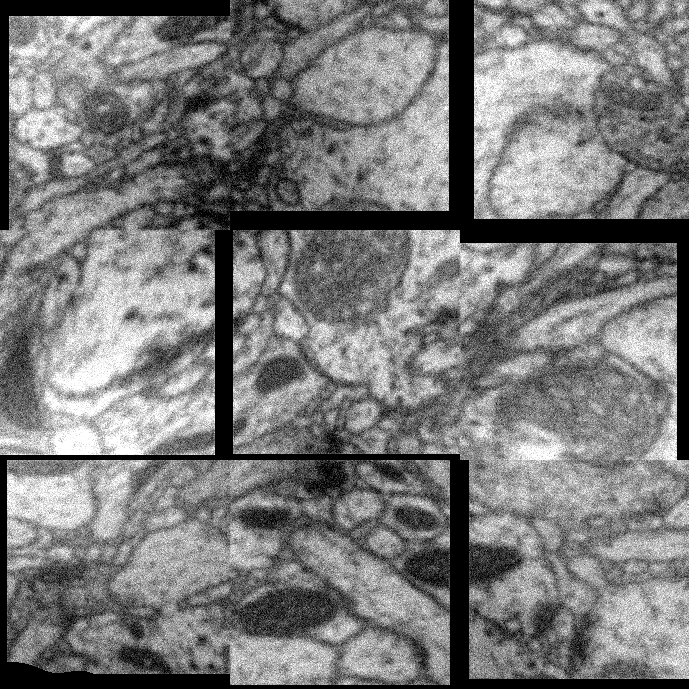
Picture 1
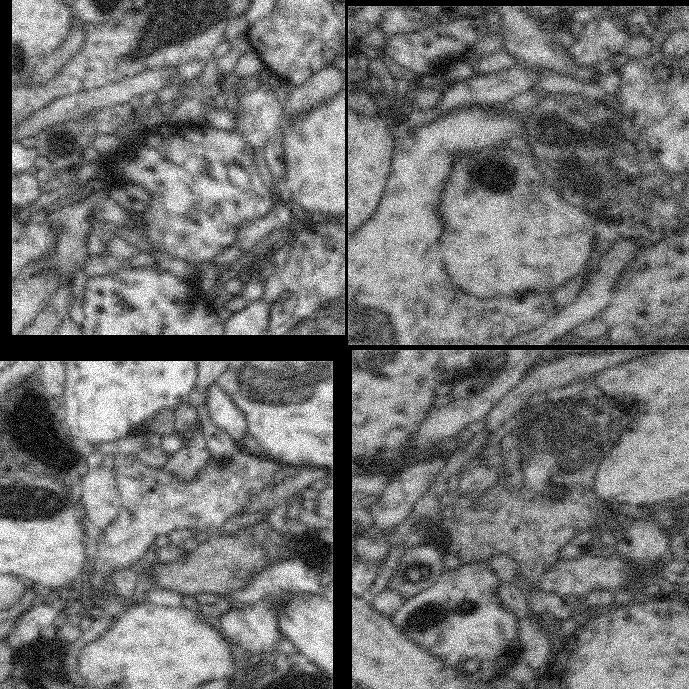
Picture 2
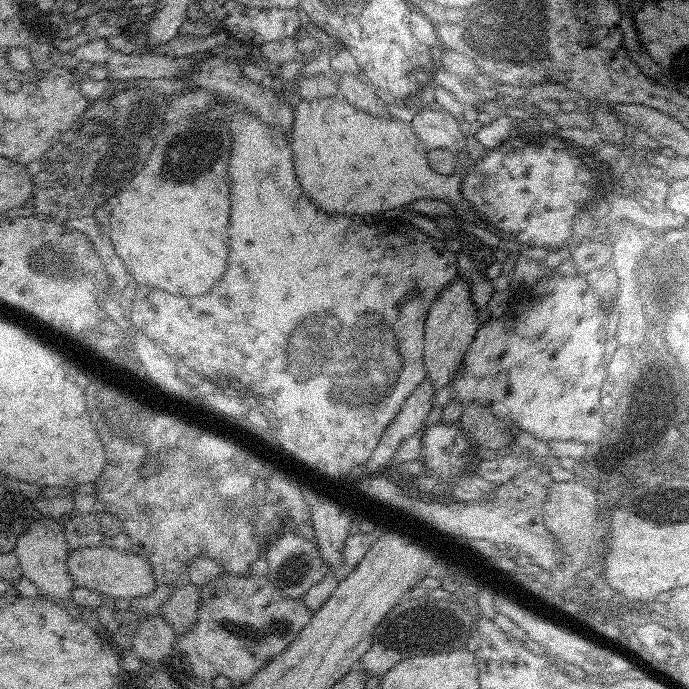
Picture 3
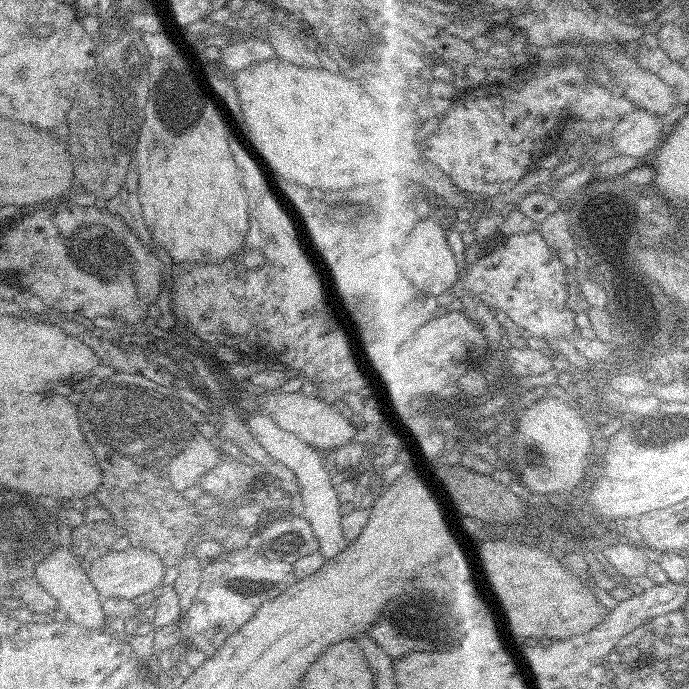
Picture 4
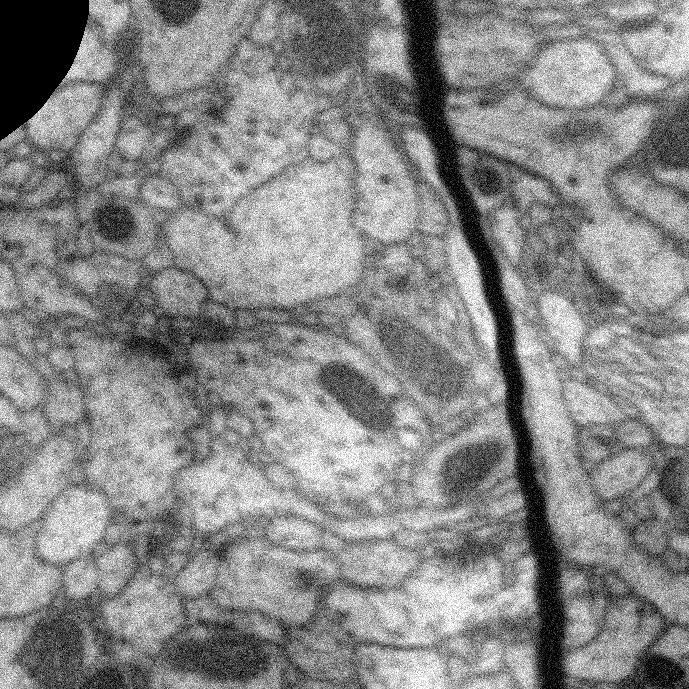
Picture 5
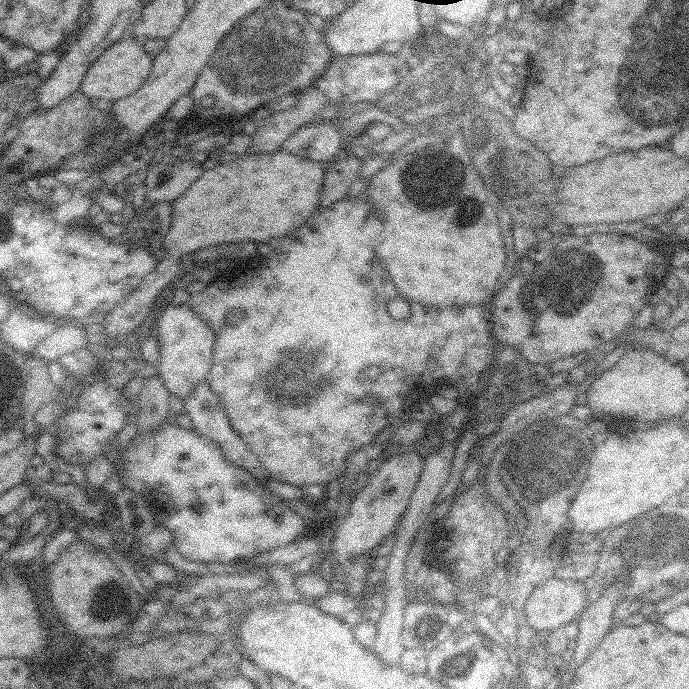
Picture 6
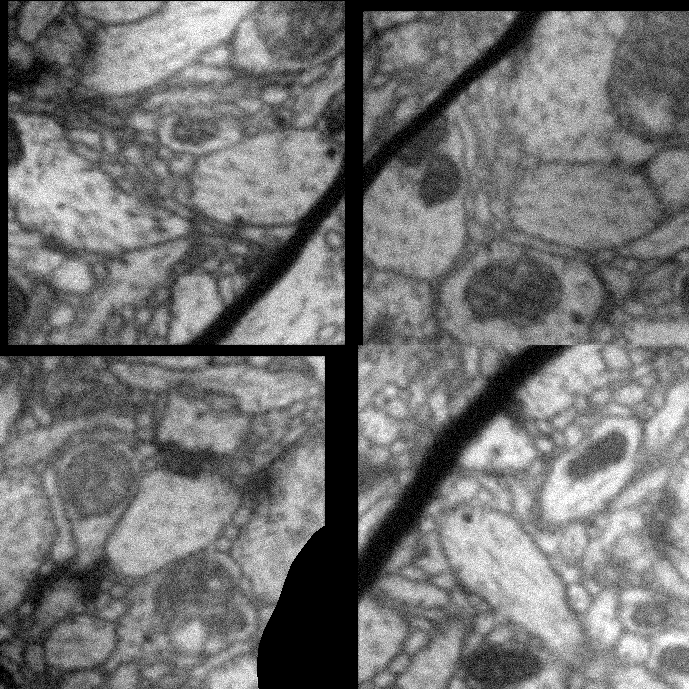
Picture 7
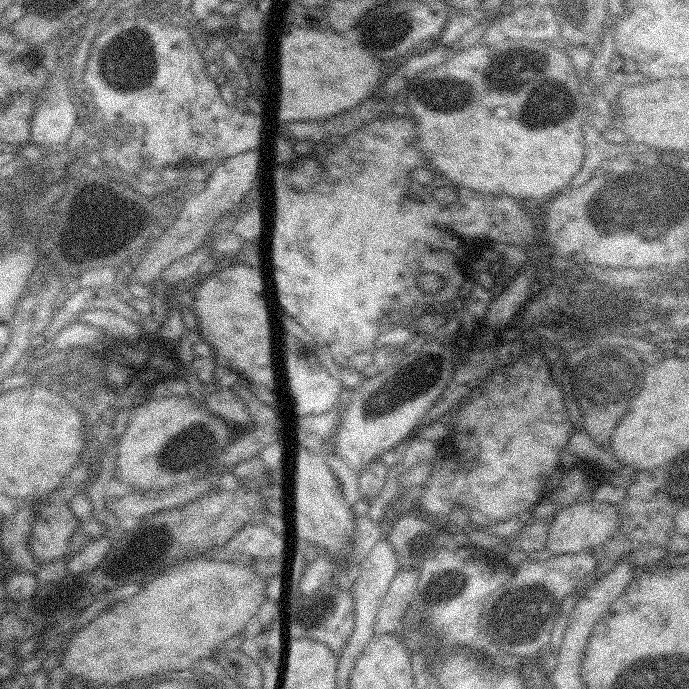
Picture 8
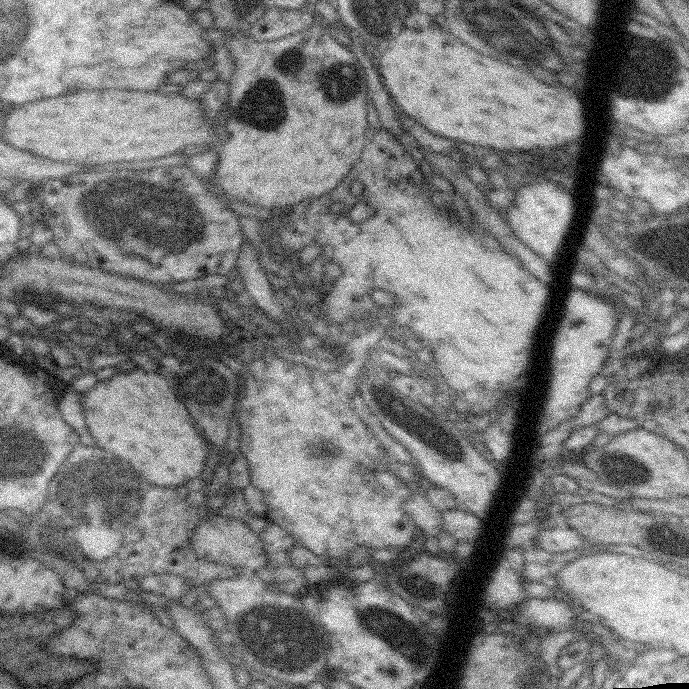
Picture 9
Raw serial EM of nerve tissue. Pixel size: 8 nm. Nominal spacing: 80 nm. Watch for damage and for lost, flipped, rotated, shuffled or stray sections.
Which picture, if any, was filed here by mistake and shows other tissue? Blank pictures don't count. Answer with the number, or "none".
5

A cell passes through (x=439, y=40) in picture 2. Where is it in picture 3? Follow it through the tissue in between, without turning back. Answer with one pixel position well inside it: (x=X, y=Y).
(x=256, y=27)

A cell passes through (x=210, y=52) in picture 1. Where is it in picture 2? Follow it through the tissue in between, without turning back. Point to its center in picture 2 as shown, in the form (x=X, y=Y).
(x=65, y=109)

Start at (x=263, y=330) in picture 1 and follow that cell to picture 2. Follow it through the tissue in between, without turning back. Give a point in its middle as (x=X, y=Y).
(x=185, y=464)

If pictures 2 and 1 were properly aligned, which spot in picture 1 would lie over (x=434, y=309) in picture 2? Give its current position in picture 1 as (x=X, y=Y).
(x=441, y=240)

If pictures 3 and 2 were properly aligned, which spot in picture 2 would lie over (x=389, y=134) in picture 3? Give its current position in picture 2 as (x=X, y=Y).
(x=304, y=119)

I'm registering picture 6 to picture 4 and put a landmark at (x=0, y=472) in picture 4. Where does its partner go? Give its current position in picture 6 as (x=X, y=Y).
(x=669, y=493)

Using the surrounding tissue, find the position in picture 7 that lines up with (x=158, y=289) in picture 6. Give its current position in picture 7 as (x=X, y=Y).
(x=186, y=254)

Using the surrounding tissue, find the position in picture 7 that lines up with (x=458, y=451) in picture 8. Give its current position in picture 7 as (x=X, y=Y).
(x=656, y=529)

